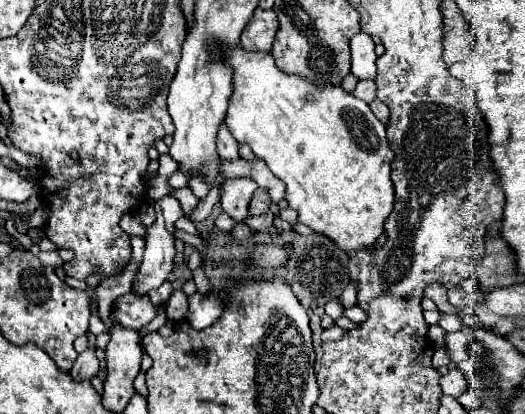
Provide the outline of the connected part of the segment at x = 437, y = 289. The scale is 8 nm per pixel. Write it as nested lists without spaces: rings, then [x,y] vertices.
[[[434,282],[430,284],[425,289],[424,297],[430,298],[435,302],[439,311],[447,314],[453,314],[455,316],[459,316],[457,314],[457,310],[448,302],[447,291],[439,282]]]

